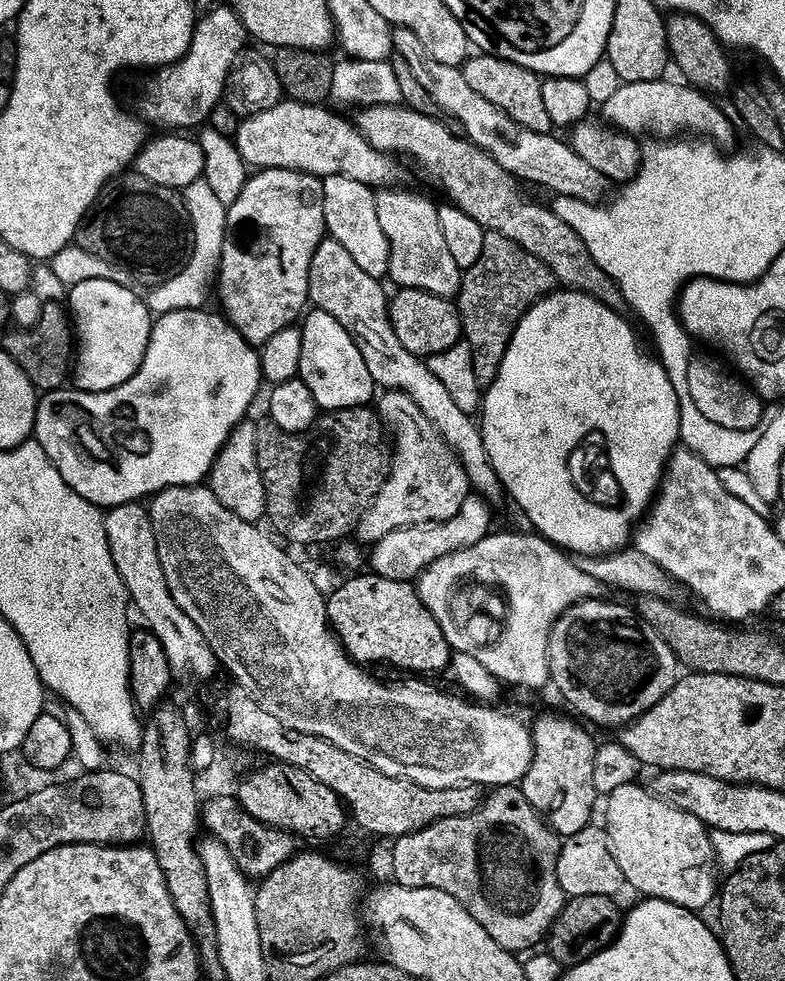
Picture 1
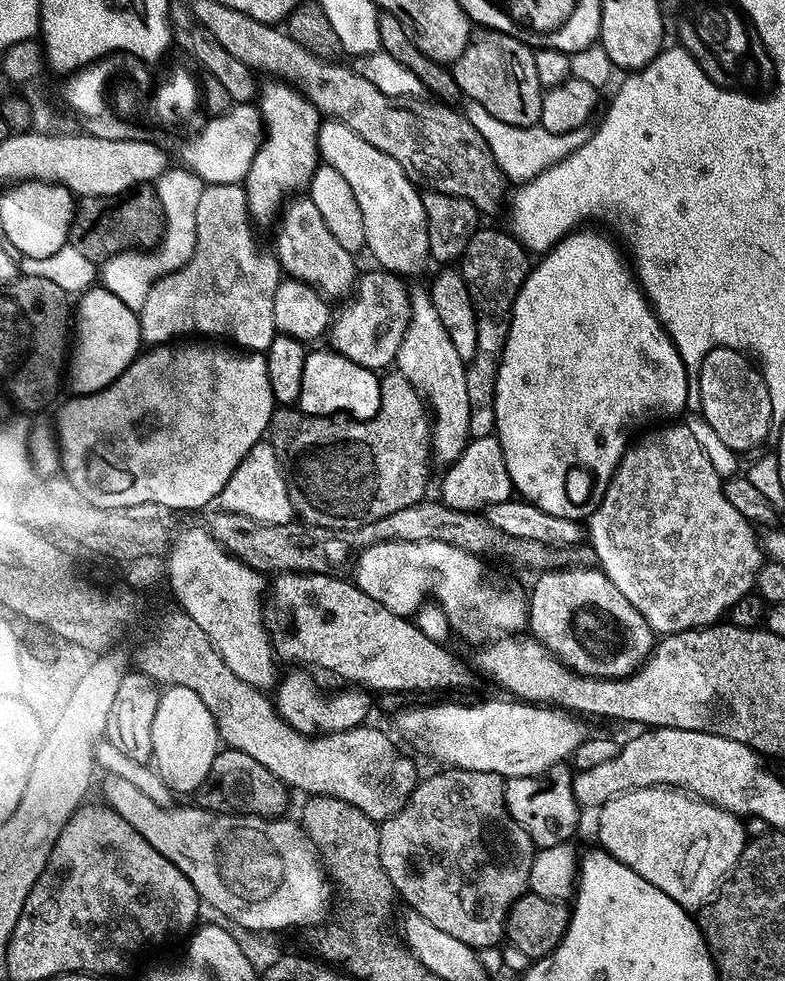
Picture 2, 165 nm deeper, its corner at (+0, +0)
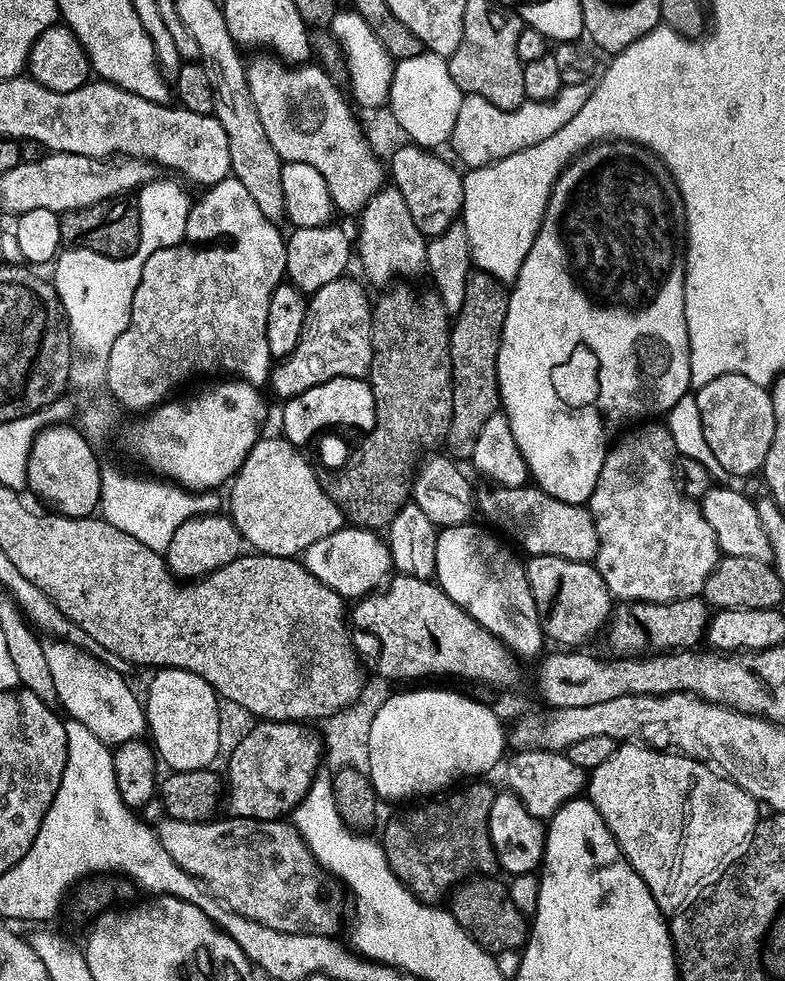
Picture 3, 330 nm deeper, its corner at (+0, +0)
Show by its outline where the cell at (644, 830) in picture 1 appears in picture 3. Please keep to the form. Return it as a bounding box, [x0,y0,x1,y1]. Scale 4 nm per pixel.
[586,742,758,914]

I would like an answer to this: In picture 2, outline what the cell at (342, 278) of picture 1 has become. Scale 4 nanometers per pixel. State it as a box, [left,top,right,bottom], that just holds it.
[274,195,358,298]

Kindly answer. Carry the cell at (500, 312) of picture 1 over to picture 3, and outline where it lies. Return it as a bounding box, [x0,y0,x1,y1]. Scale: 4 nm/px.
[446,271,508,462]

